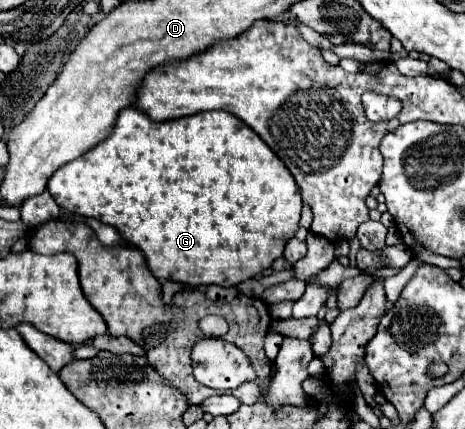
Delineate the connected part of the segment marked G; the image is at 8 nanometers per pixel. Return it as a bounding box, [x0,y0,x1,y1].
[48,107,302,287]

